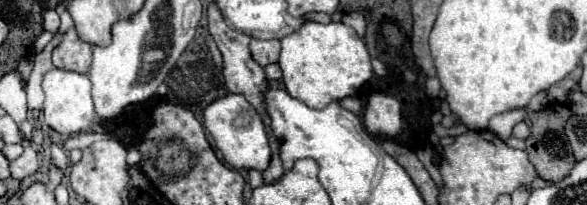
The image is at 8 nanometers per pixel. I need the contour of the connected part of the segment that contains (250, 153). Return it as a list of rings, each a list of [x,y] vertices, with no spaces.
[[[226,95],[210,103],[204,109],[204,127],[214,137],[214,143],[220,149],[226,163],[230,163],[234,169],[256,169],[256,171],[268,169],[272,151],[270,151],[266,127],[258,111],[242,95]]]

